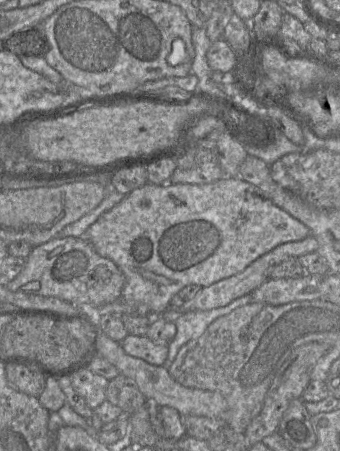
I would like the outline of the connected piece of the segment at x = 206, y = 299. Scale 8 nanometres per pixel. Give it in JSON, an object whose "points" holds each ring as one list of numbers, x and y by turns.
{"points":[[311,234,301,241,287,242,281,244,270,252,266,253,265,255,259,257,242,272,226,279,222,279,207,287,203,287,193,299,184,303,181,307,171,307,171,305,169,305,168,311,162,315,169,316,170,313,183,314,191,311,206,311,223,307,243,295,252,293,263,282,269,279,271,269,283,260,290,257,300,257,308,253,316,252,317,249,318,242,316,238]]}

